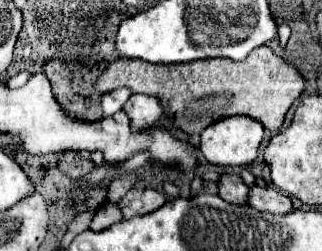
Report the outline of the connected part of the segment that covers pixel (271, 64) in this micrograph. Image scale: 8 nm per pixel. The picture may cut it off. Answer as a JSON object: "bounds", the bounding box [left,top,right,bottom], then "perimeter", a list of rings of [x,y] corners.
{"bounds":[94,45,306,135],"perimeter":[[[262,45],[250,51],[244,61],[198,59],[194,63],[156,65],[142,59],[120,57],[106,67],[94,87],[98,93],[128,87],[132,93],[152,95],[162,103],[164,115],[172,119],[176,129],[182,129],[188,135],[196,135],[210,123],[230,115],[246,115],[260,121],[270,131],[280,131],[286,111],[304,91],[306,79],[294,71],[294,67],[290,67],[280,55],[272,53],[270,47]]]}

